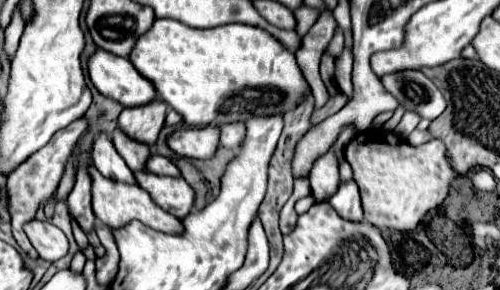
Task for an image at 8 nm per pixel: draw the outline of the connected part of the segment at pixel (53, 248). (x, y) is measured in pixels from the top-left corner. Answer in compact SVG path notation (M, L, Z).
M32 219L24 225L24 233L30 239L32 247L38 251L40 259L44 261L58 261L68 253L68 239L66 235L48 221Z

